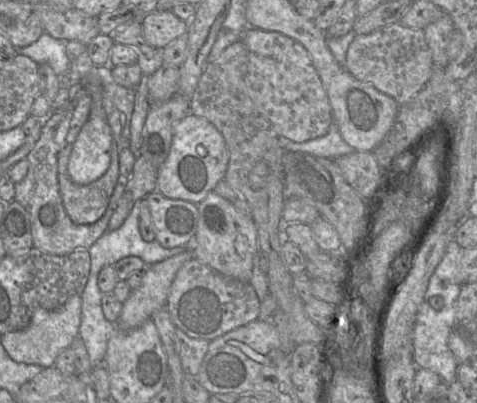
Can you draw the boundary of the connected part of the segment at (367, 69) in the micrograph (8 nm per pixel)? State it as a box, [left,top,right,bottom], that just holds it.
[345,22,432,106]

